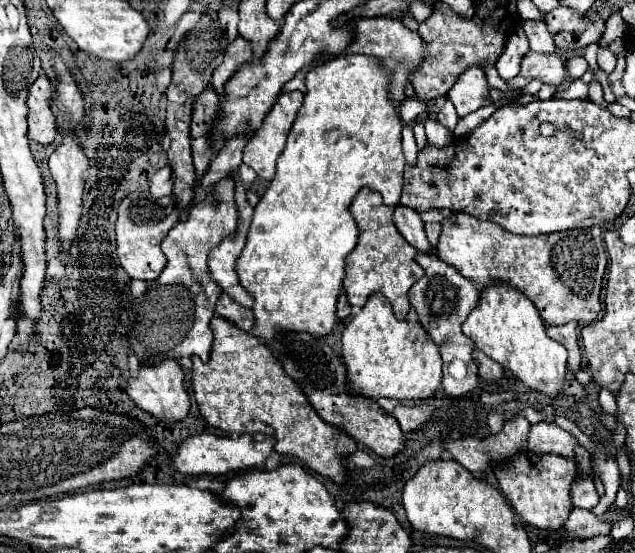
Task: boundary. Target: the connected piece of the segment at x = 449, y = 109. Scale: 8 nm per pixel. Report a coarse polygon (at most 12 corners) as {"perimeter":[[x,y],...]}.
{"perimeter":[[448,103],[438,113],[438,121],[452,133],[458,115]]}

